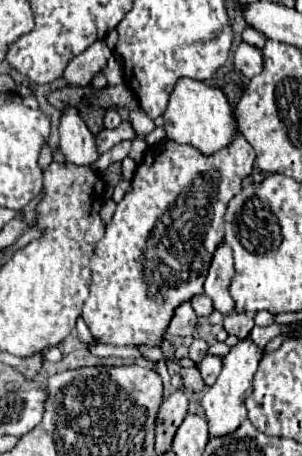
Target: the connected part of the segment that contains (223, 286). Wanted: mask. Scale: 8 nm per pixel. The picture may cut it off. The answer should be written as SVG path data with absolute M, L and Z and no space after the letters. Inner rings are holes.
M222 242L212 258L204 290L212 298L214 308L222 314L230 314L234 310L234 300L230 296L230 282L232 276L236 274L234 270L234 258L232 258L232 248L228 248L226 242Z

